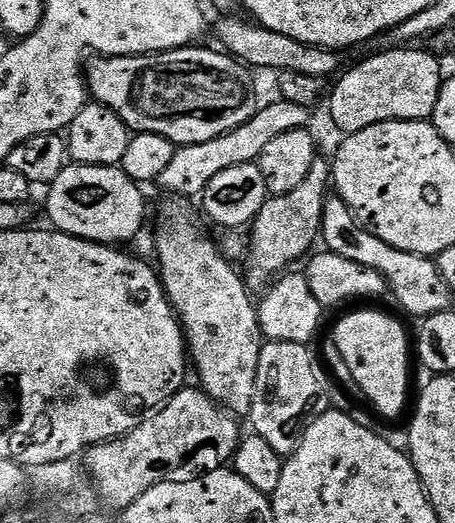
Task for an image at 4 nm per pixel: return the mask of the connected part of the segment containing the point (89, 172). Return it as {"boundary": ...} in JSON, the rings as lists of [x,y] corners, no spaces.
{"boundary":[[[67,164],[50,186],[46,197],[49,224],[59,233],[71,233],[99,245],[117,246],[130,241],[146,221],[146,201],[139,182],[133,181],[121,167],[112,165]]]}

